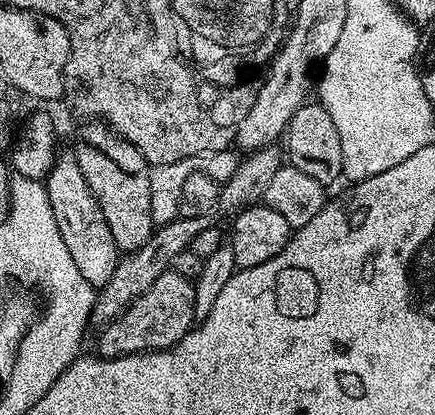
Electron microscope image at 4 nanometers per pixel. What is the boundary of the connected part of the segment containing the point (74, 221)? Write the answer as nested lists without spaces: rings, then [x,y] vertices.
[[[61,153],[55,159],[47,174],[46,185],[54,224],[58,224],[58,232],[62,236],[62,244],[66,244],[66,252],[70,252],[70,260],[74,260],[78,272],[82,272],[82,277],[92,287],[104,286],[114,276],[114,268],[120,263],[122,254],[116,249],[114,236],[110,236],[110,224],[106,224],[106,216],[102,216],[102,208],[98,208],[98,200],[94,200],[94,192],[90,192],[86,176],[82,176],[82,168],[78,168],[75,153]]]

